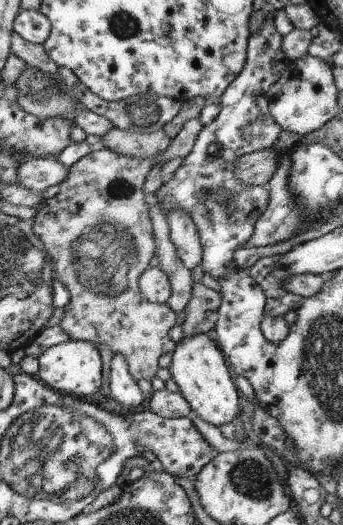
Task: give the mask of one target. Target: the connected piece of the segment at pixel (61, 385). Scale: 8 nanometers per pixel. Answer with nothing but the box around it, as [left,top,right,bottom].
[37,339,102,401]

